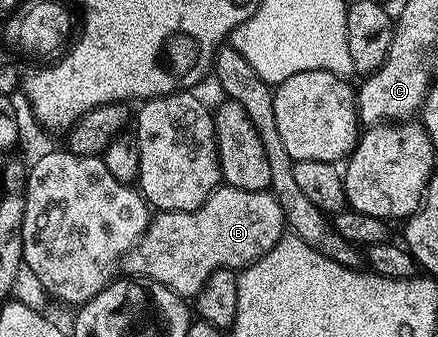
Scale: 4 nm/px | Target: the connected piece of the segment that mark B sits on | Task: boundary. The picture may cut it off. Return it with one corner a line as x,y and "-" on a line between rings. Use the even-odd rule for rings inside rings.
228,184
218,185
217,189
209,193
202,206
191,210
191,220
207,222
201,222
201,228
193,230
197,232
195,234
197,248
191,248
191,254
187,254
187,262
181,264
183,272
161,270
153,266
153,271
149,274
152,281
164,286
173,282
175,284
173,291
182,296
196,296
203,288
203,284
207,284
209,277
217,270
236,271
256,262
287,230
285,212
278,204
276,194
264,190
252,192
240,190

